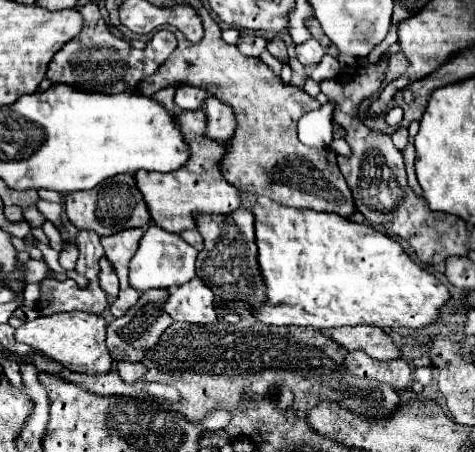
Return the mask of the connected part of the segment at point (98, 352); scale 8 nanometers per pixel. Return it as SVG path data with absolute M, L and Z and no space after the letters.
M72 311L38 317L16 329L16 341L30 345L32 349L44 353L46 357L62 363L66 369L76 373L100 375L112 369L112 357L106 349L106 321L100 315Z

